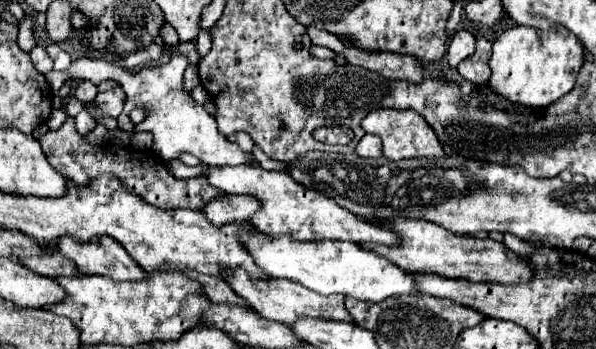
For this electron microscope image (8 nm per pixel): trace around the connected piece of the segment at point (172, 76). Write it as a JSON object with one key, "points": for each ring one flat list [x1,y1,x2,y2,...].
{"points":[[174,56,170,62,156,66,156,68,144,68,136,74,118,68,112,62,106,60,88,60,80,58,70,64,66,72,48,72,46,80,52,86,52,90,58,90,66,78,80,78,90,80,94,84,100,84,106,78,114,78,120,82,120,86,126,92,126,104,124,114,130,114,132,108,148,108,150,118,146,118,142,124,138,124,138,130,150,130,154,136,154,150,160,152,164,160,176,160,182,152,188,152,196,156,200,162,210,166,234,166,234,164,256,164,254,158,238,148,238,144,230,142,226,136,222,136,216,128,214,116,210,116,202,104,196,104,188,92,182,90,182,74,186,70,186,58]]}

